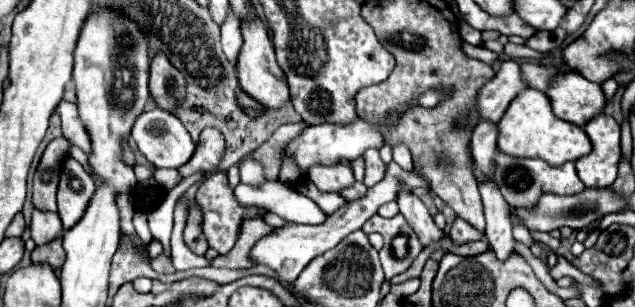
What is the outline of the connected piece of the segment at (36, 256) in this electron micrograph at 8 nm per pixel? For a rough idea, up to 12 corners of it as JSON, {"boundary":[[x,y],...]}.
{"boundary":[[61,238],[35,246],[31,260],[61,268],[65,250]]}

